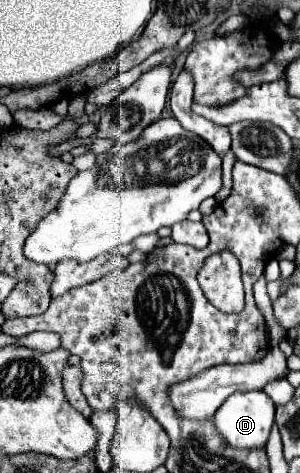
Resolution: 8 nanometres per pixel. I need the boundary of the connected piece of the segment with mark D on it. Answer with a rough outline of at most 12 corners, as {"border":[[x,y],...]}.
{"border":[[264,391],[234,393],[214,415],[232,447],[264,447],[274,401]]}

